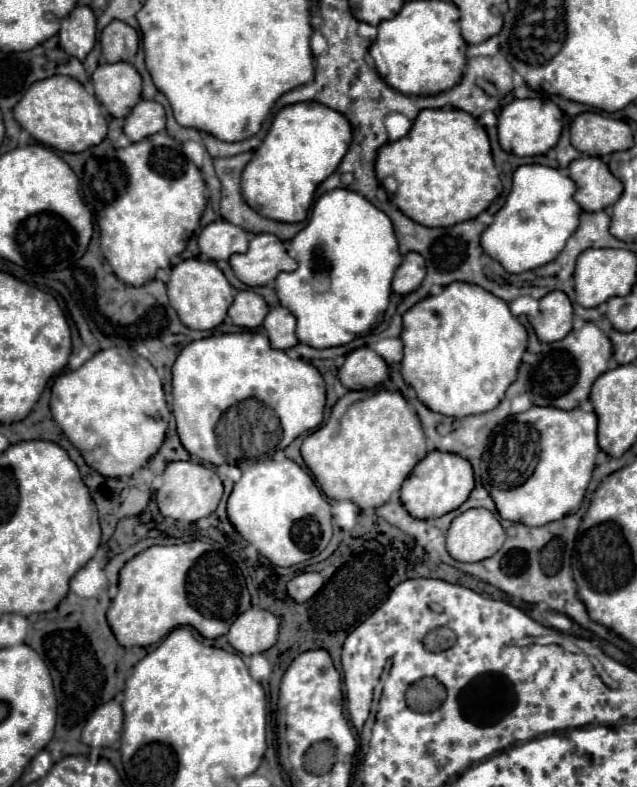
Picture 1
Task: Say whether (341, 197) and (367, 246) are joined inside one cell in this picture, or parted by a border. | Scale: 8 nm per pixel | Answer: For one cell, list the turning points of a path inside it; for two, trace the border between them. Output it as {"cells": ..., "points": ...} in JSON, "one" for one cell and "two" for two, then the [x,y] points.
{"cells":"one","points":[[347,221]]}

